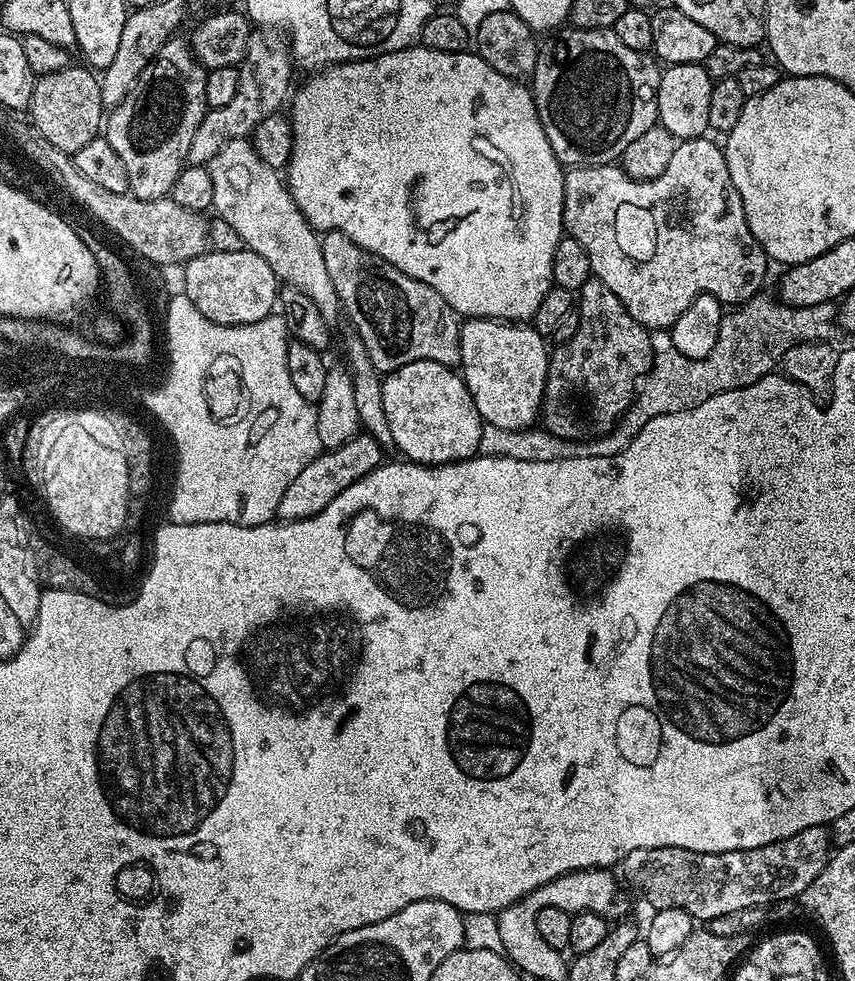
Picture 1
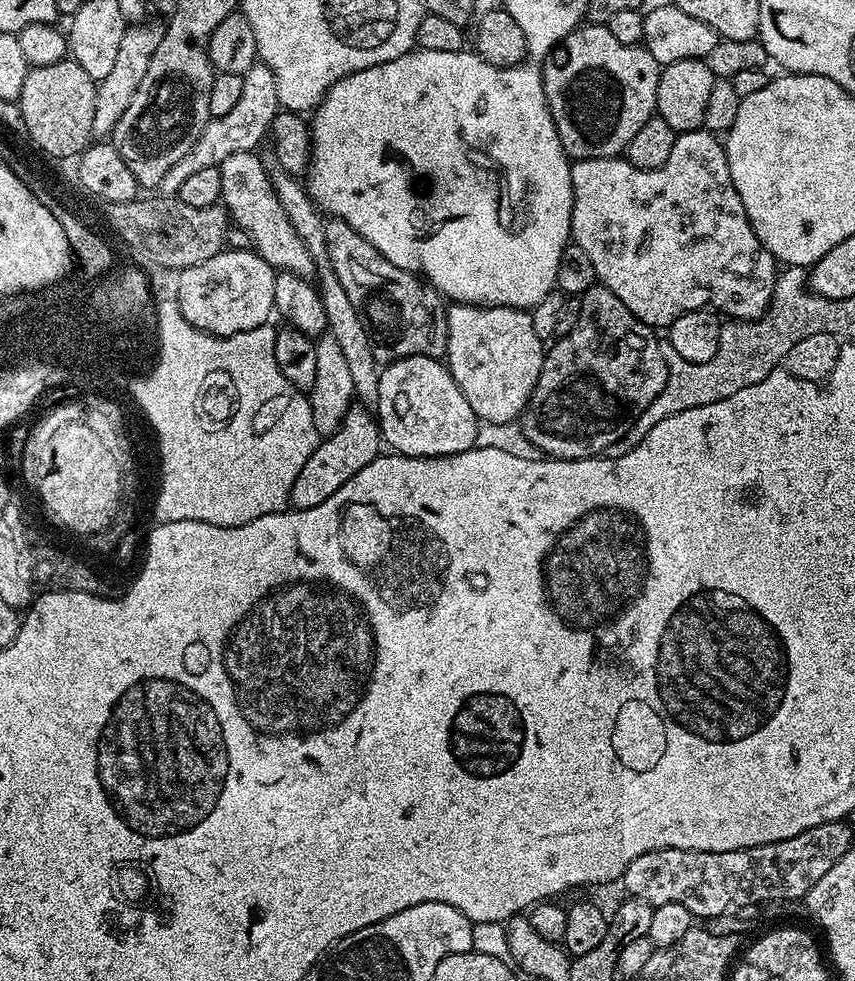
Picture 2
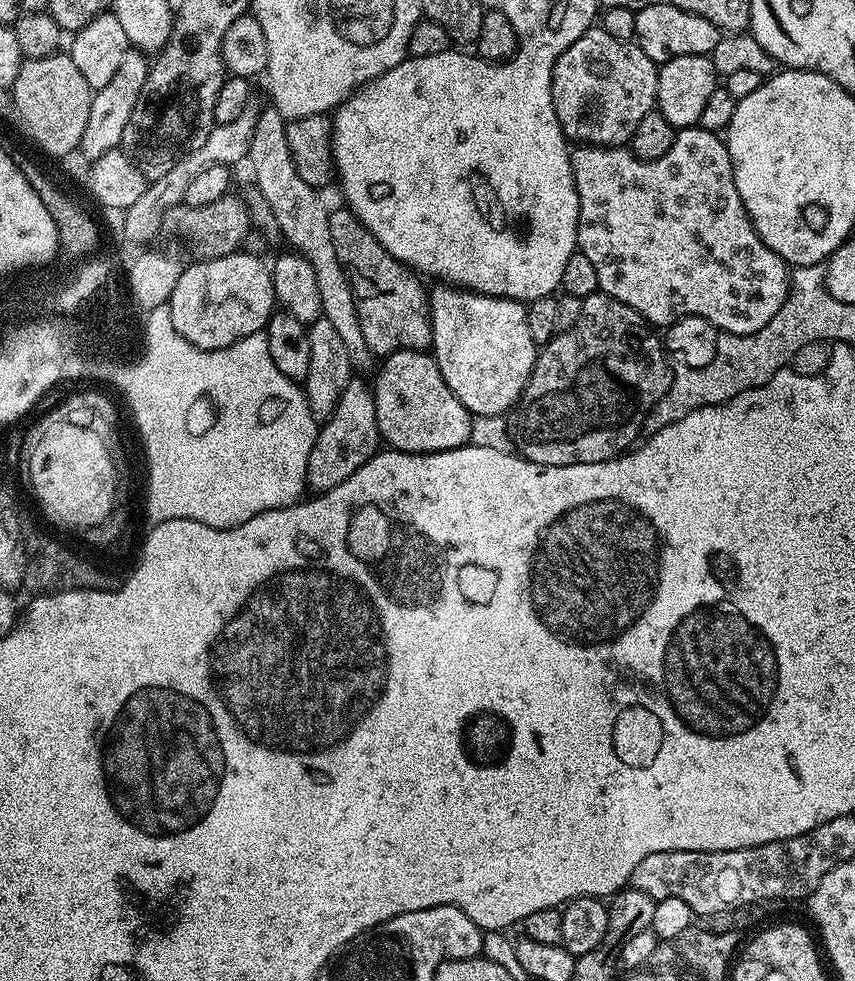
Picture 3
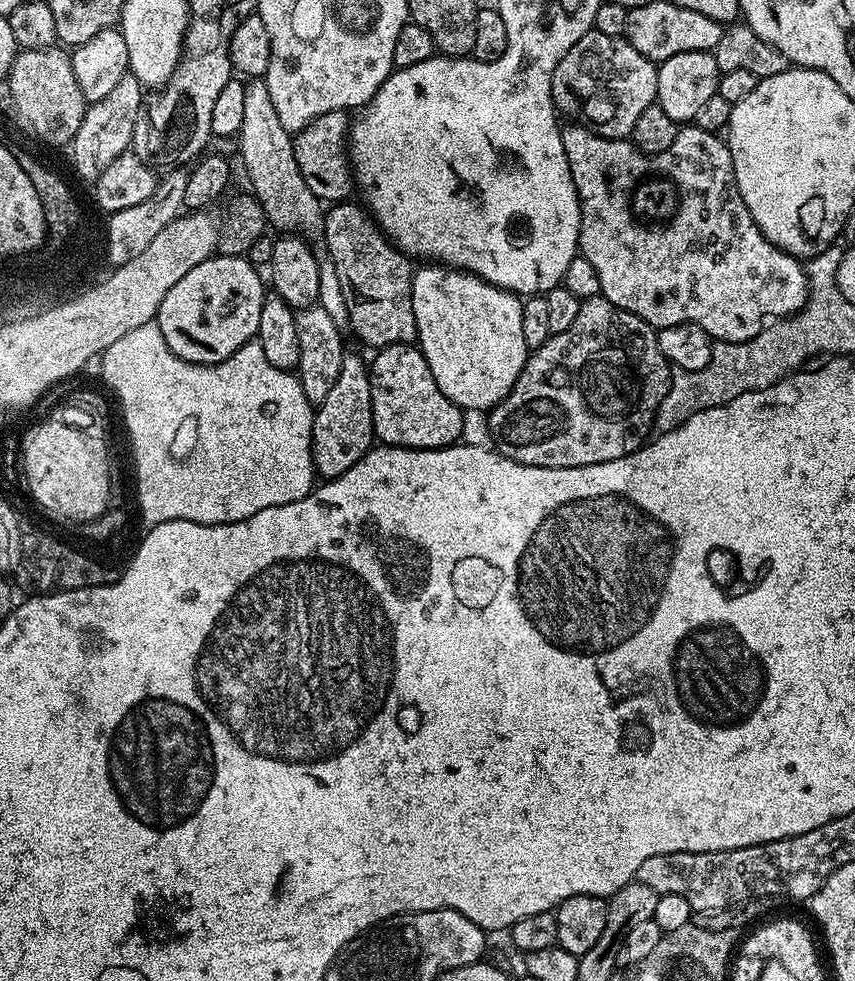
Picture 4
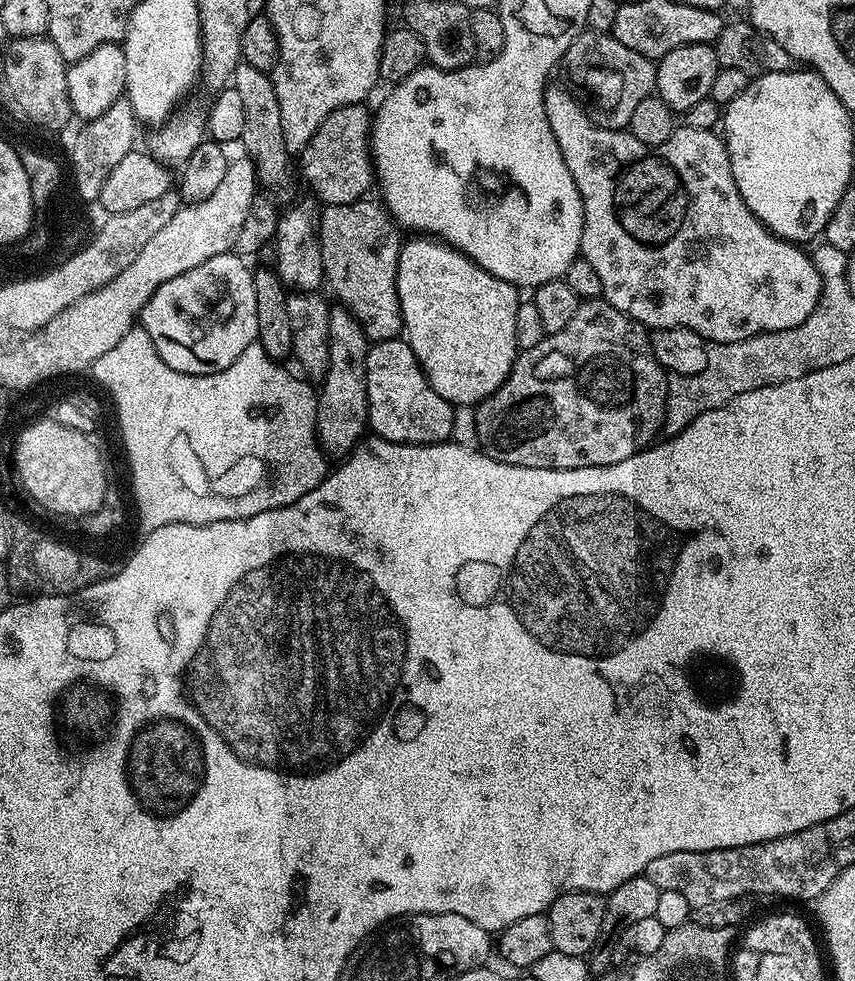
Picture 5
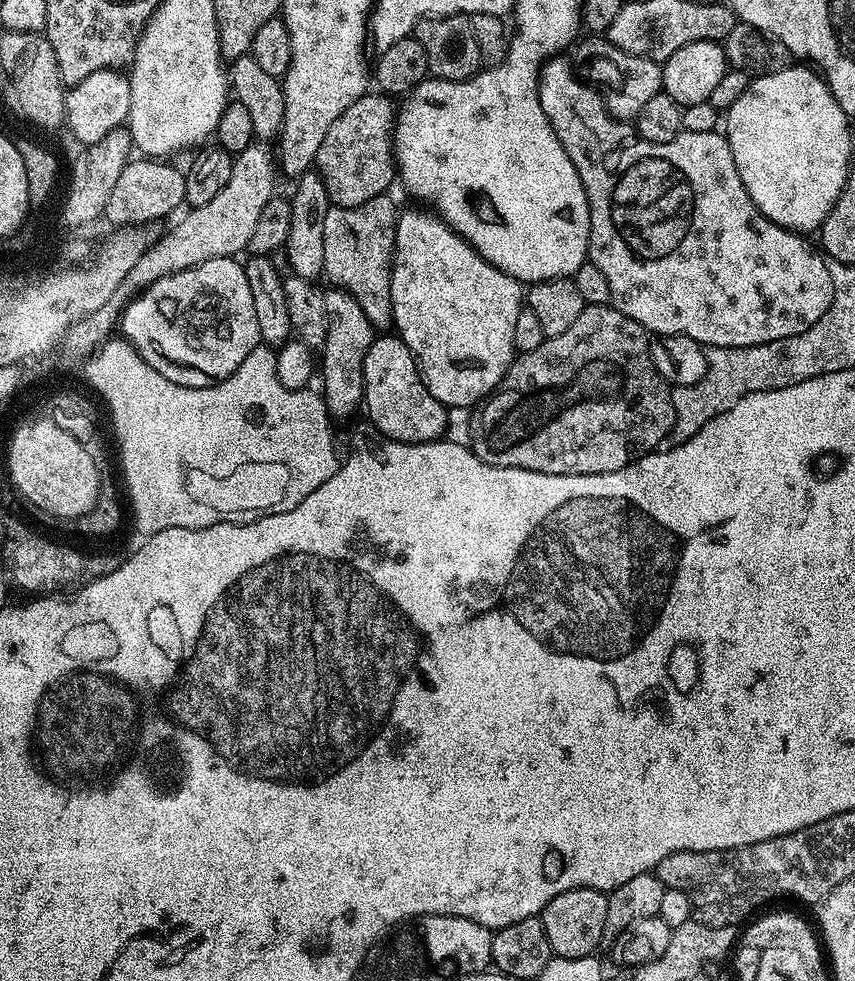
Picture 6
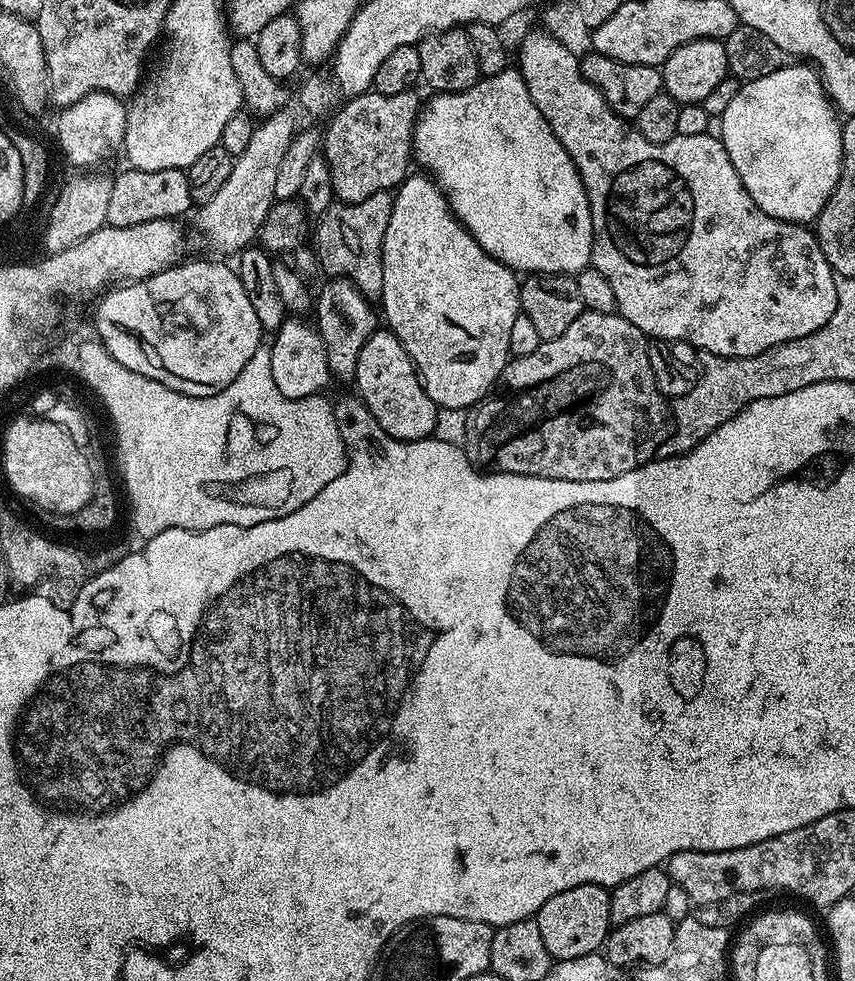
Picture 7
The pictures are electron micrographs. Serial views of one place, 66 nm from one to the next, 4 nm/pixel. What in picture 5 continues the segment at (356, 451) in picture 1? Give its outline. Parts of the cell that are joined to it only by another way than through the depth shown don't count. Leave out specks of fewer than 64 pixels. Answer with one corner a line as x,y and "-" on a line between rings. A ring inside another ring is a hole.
336,306
328,313
328,341
330,366
318,388
316,401
316,438
329,457
344,458
365,439
368,424
368,395
364,363
370,347
367,334
352,313
343,306
-
365,428
365,432
364,432

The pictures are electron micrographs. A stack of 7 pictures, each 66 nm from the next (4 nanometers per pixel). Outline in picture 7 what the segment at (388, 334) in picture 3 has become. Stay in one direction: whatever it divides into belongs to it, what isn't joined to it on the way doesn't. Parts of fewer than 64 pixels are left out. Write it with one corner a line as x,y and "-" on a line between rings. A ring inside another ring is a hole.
379,192
362,198
362,202
333,202
314,228
321,266
332,276
345,276
356,284
359,295
369,298
382,294
382,238
386,238
386,226
390,226
392,197
392,192

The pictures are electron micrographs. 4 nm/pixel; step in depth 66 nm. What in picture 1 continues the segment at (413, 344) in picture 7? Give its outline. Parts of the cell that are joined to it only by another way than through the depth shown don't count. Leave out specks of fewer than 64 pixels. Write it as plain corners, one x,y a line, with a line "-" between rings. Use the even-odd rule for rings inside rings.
468,318
461,323
458,368
484,424
493,424
502,430
528,430
535,425
532,423
537,423
548,373
550,347
548,348
547,343
549,344
549,341
540,336
538,330
528,322

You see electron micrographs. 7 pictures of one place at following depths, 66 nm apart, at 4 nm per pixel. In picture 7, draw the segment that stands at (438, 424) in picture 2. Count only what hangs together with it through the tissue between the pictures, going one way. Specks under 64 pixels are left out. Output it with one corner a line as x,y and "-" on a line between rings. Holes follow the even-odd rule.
377,330
366,338
366,346
358,354
354,387
370,414
378,418
378,426
395,440
427,440
432,436
437,406
426,394
416,364
406,354
406,346
393,332

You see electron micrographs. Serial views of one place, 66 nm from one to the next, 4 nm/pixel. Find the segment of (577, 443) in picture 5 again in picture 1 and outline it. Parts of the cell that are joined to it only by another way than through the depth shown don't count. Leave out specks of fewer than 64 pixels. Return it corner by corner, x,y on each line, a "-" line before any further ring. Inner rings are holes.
591,278
581,286
578,291
578,311
578,330
548,357
548,373
539,419
542,421
543,431
552,436
573,442
587,442
598,436
607,436
616,421
632,405
638,385
652,371
652,338
649,329
630,318
626,306
618,302
618,294
614,294
614,290
610,290
610,286
606,286
606,282
601,280

